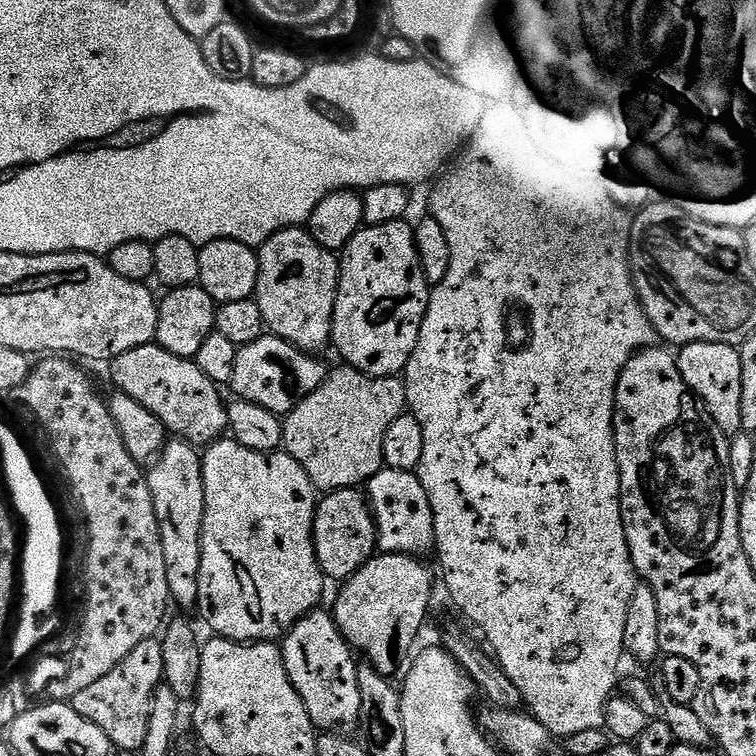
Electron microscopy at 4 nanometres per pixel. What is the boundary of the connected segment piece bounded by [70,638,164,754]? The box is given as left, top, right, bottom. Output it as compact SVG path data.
M153 638L142 642L142 646L134 646L106 678L86 686L82 694L71 700L71 706L86 722L94 722L106 738L110 738L112 747L121 753L139 753L146 742L146 732L149 729L151 702L155 692L164 684L164 667L162 666L162 646L160 640Z

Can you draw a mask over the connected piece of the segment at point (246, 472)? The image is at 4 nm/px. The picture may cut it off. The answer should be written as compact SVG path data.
M221 438L214 444L207 445L203 453L204 461L204 489L206 490L206 510L204 511L204 525L202 526L202 566L198 578L198 612L204 615L204 620L213 628L217 637L225 640L239 640L241 642L276 642L297 624L302 617L308 615L317 607L320 595L324 592L326 577L318 566L318 558L312 541L314 518L318 503L318 490L310 482L306 470L293 456L283 450L275 452L259 452L242 446L237 440Z

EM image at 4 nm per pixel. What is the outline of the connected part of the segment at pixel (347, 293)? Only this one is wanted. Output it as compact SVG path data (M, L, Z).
M407 219L395 220L394 222L386 222L382 226L374 226L369 224L361 227L359 232L354 234L354 238L350 238L350 242L339 253L340 262L340 285L336 291L336 305L334 306L334 314L332 315L332 339L331 347L340 351L340 356L345 365L349 368L357 368L362 374L367 376L391 376L403 373L404 367L410 362L410 354L414 354L414 346L420 337L420 327L426 318L426 310L428 309L428 298L430 295L430 285L428 279L424 277L424 271L420 265L420 255L416 249L416 235L413 225Z

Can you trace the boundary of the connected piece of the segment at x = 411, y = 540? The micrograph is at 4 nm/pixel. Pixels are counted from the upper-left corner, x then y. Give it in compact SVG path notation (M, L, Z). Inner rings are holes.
M385 466L368 480L366 495L376 518L376 543L381 553L420 558L425 555L423 552L431 553L435 549L434 514L416 472Z

